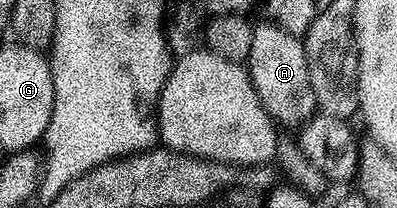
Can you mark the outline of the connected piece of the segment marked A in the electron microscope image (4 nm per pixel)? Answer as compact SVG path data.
M258 23L253 29L251 54L247 61L249 77L272 120L281 126L300 126L319 112L315 90L311 90L305 45L302 37L283 30L275 23L264 23Z

